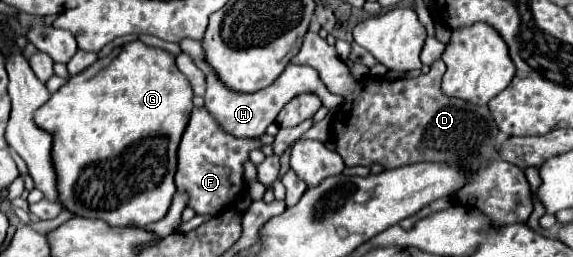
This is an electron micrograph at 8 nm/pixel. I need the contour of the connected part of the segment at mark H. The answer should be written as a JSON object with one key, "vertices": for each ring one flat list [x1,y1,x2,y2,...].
{"vertices":[[185,38,179,42,181,46,181,52,191,56,193,62,197,64,199,70,203,70,205,74,205,80,207,80,207,100,205,100,205,106,207,110,215,116,215,120,223,126,223,130,227,130,229,134,237,136,237,138,259,138,261,134,265,134,267,126,275,122,277,114,281,112,281,108,293,100,297,94,303,94,303,92,311,92,311,94,317,94,323,102,325,108,329,110,337,110,341,104,343,104,343,98,331,94,325,84,319,80,319,74,317,70,311,70,311,66,299,66,299,64,289,64,281,78,277,78,271,86,263,88,263,90,257,90,257,92,251,92,251,94,241,94,237,90,231,90,227,88,219,76,215,74,215,70,205,62,205,54,203,54,203,46,199,40,191,40,191,38]]}

